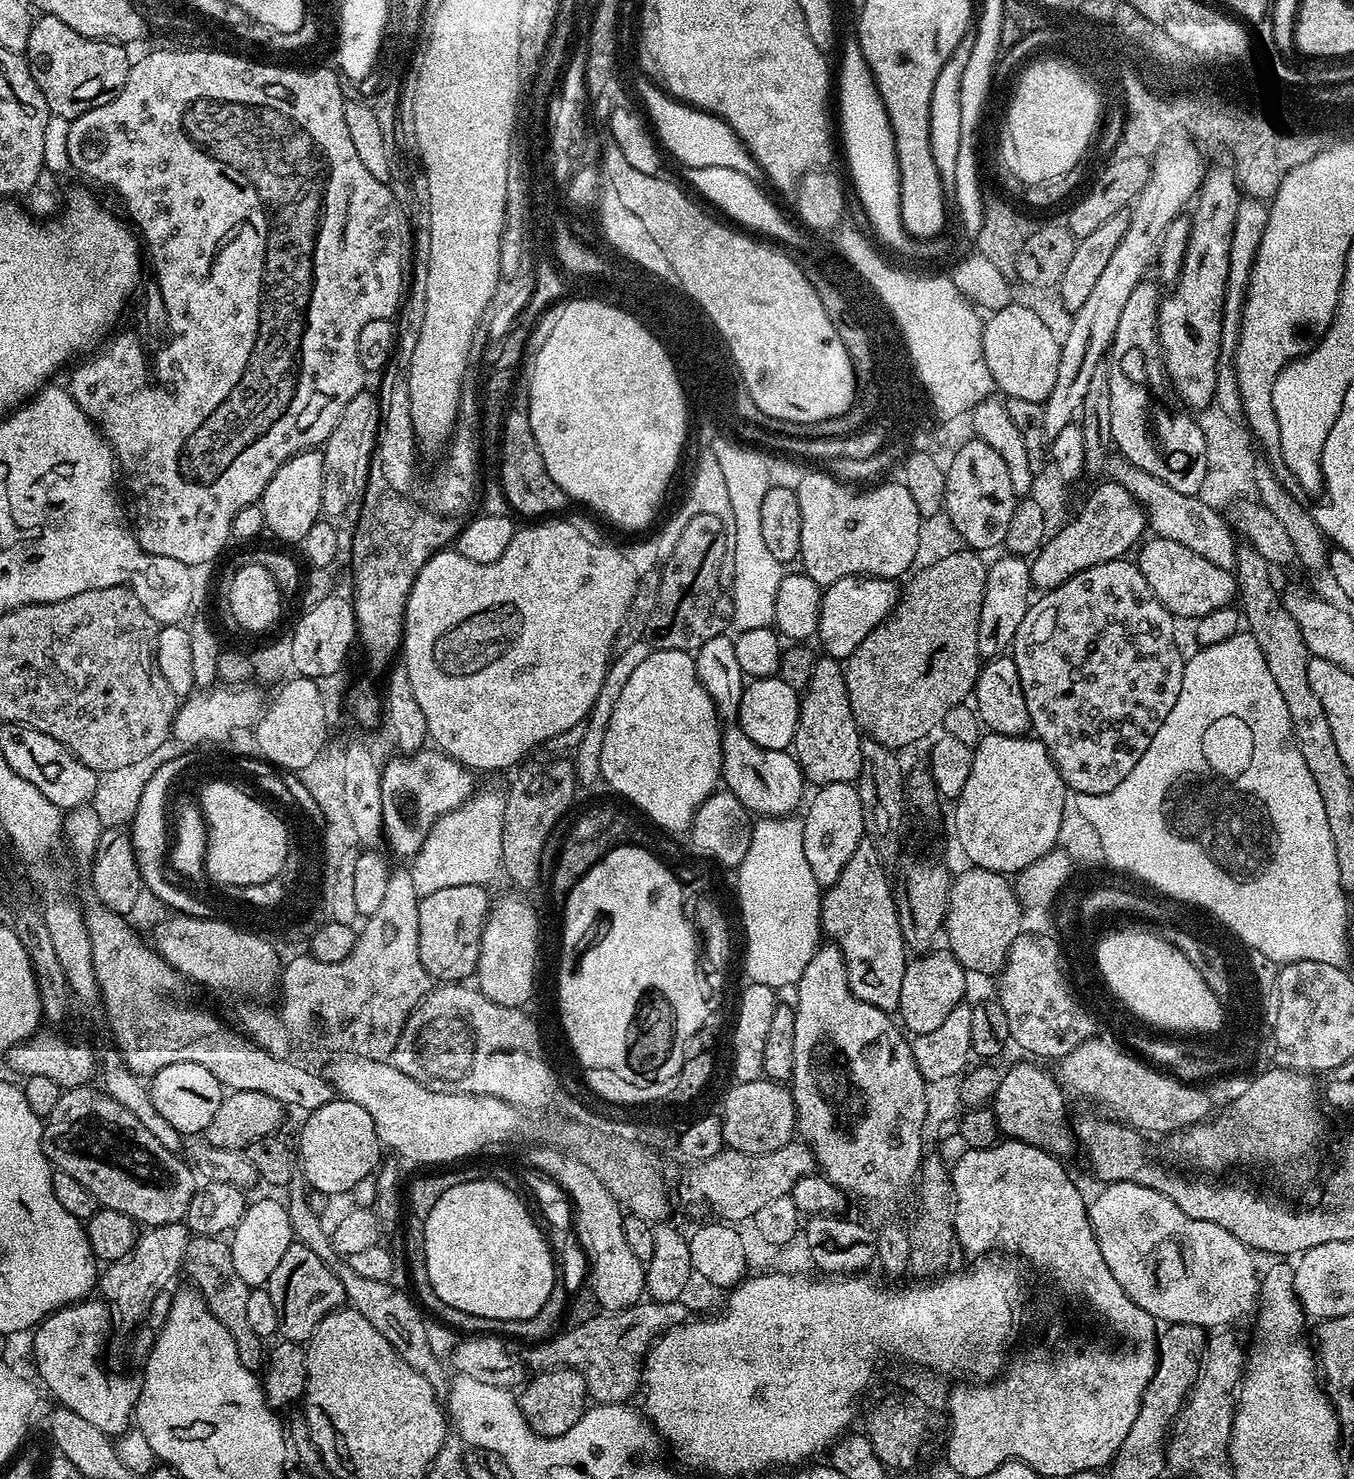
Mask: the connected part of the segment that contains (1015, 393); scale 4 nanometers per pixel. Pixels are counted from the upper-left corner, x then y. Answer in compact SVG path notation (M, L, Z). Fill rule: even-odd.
M1019 302L1006 305L983 321L981 350L984 360L995 387L1004 391L1008 398L1026 398L1026 402L1043 405L1050 390L1054 390L1060 345L1051 326L1034 309Z

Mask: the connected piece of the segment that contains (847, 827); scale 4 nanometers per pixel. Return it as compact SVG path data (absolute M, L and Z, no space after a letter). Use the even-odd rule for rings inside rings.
M830 783L819 787L803 813L803 850L815 881L827 888L838 880L846 862L865 837L862 806L853 783Z

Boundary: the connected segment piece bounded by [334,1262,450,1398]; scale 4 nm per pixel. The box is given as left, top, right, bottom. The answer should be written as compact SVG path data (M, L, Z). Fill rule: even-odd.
M340 1262L340 1265L337 1263L334 1271L342 1282L347 1303L360 1312L362 1318L366 1318L366 1322L370 1322L370 1326L374 1326L374 1330L378 1330L378 1334L382 1334L382 1338L386 1338L386 1342L394 1346L399 1356L410 1362L410 1366L414 1366L414 1370L418 1370L422 1378L426 1378L426 1382L432 1384L437 1397L447 1397L450 1376L449 1373L444 1373L442 1360L430 1348L428 1324L424 1320L425 1313L421 1305L411 1295L408 1297L402 1289L395 1288L395 1283L387 1280L374 1282L374 1278L362 1278L362 1274L354 1274L347 1262Z

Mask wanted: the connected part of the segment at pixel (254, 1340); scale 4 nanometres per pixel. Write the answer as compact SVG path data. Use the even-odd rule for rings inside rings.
M193 1235L186 1246L184 1263L182 1265L183 1275L188 1275L197 1292L206 1302L206 1306L230 1330L234 1342L238 1346L238 1358L242 1358L242 1366L250 1371L259 1373L266 1363L266 1344L254 1330L246 1323L246 1298L250 1287L242 1282L233 1265L229 1241L219 1236L197 1236Z

